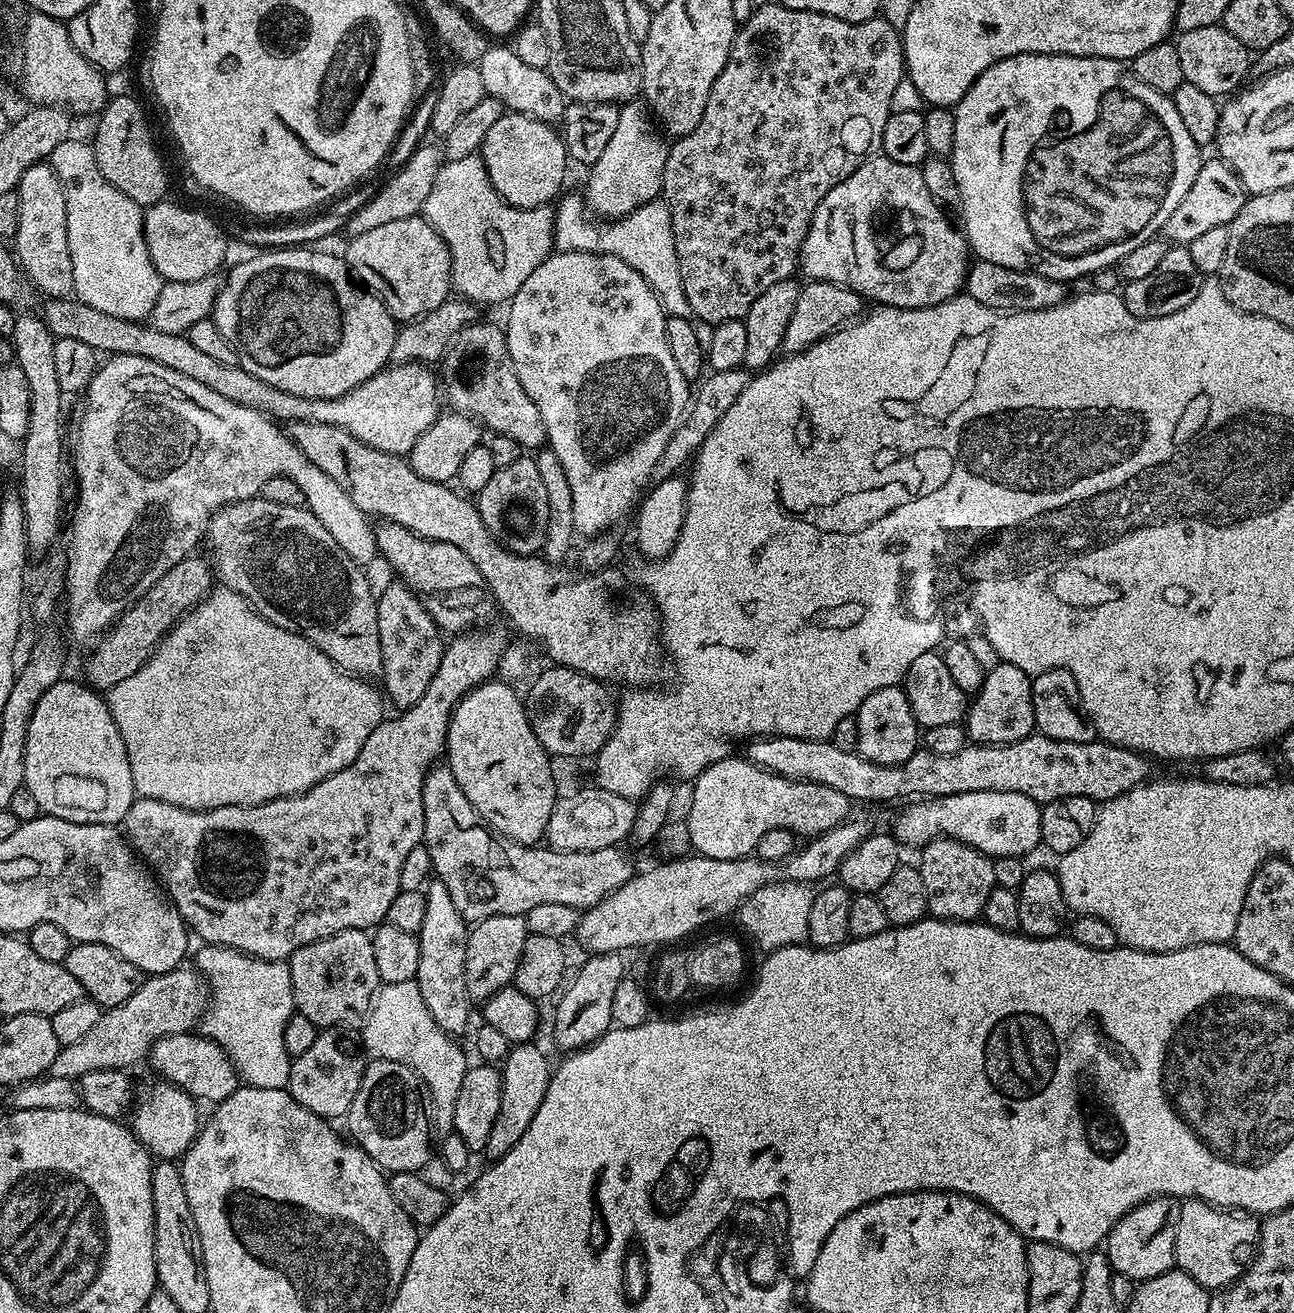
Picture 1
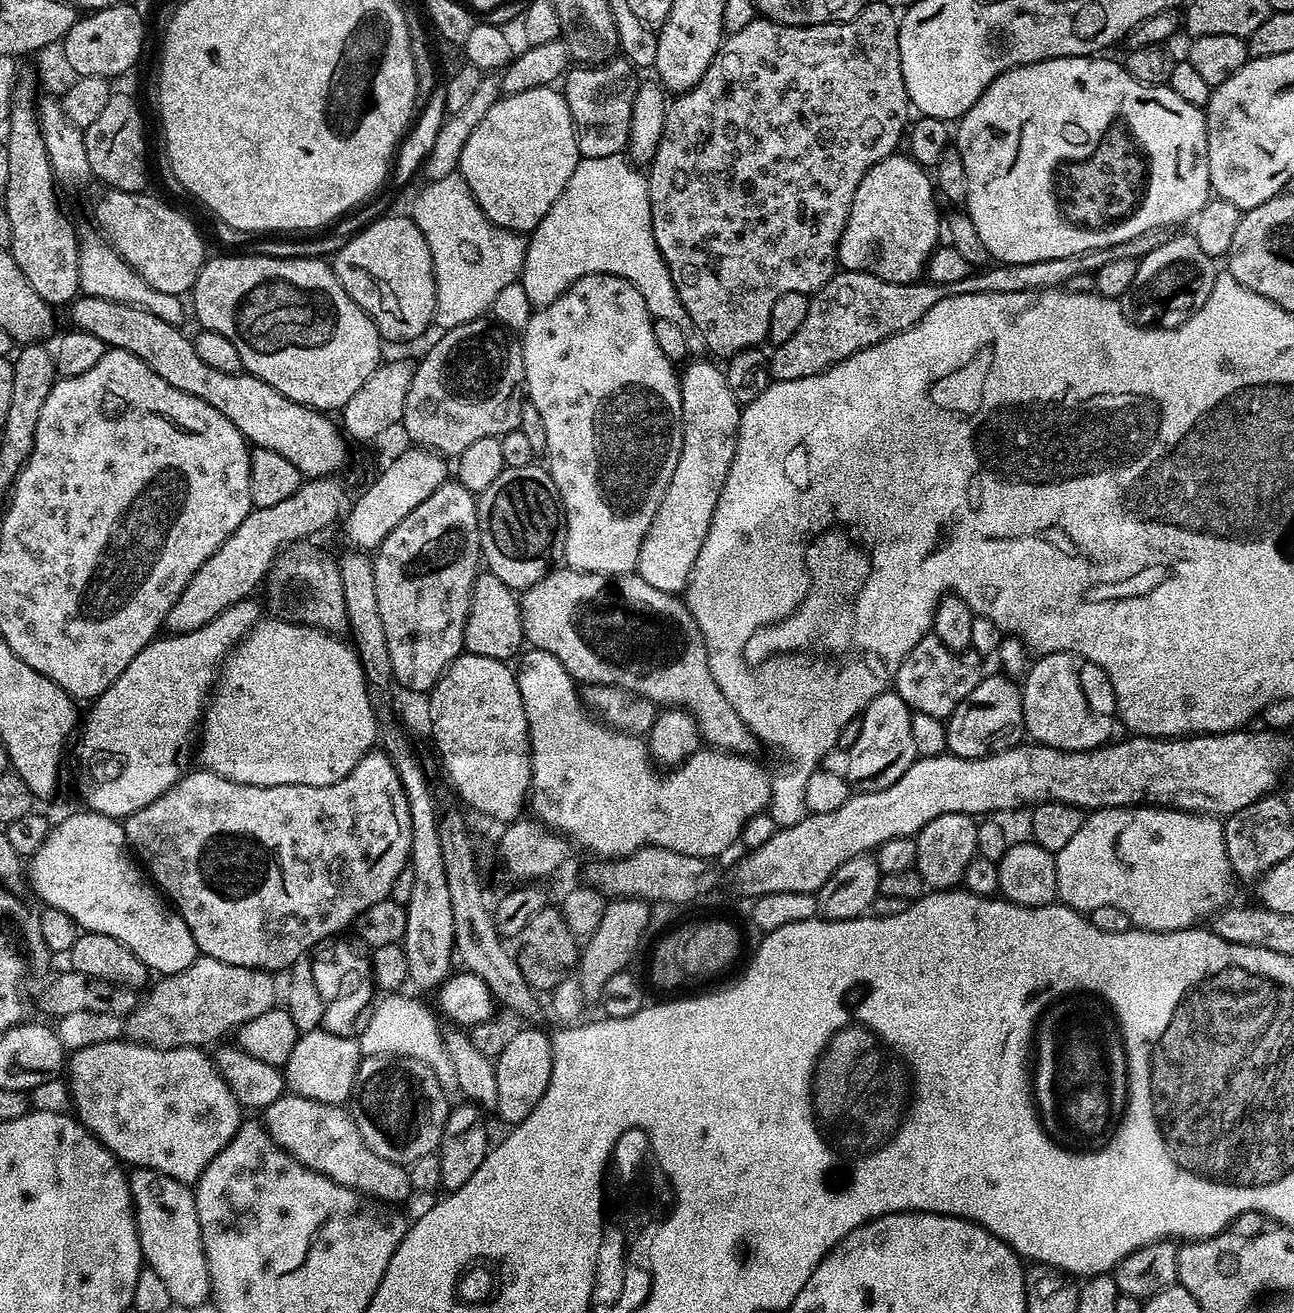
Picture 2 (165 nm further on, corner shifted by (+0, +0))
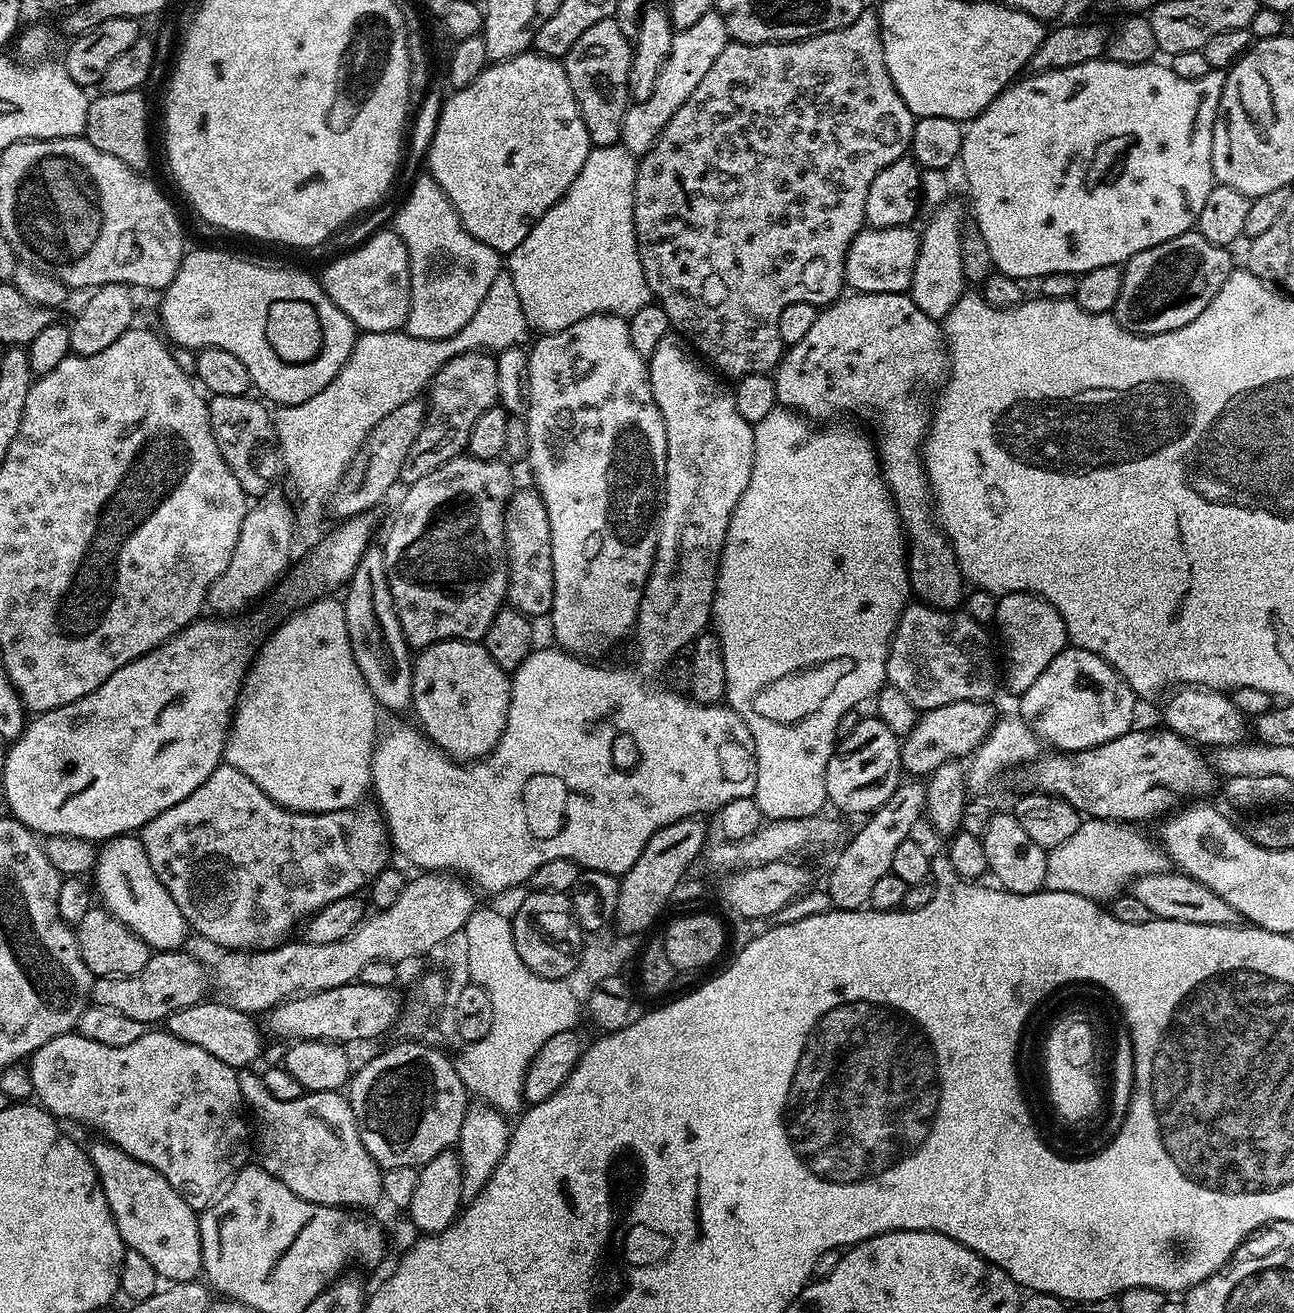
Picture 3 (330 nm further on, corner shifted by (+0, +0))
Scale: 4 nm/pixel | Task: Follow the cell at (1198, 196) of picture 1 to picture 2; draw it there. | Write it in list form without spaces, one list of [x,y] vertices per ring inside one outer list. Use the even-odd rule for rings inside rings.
[[[1167,228],[1146,230],[1146,234],[1137,234],[1126,242],[1114,246],[1102,247],[1096,251],[1070,255],[1067,258],[1042,259],[1038,262],[996,264],[985,270],[978,270],[961,281],[933,283],[929,280],[915,284],[886,282],[869,272],[837,271],[836,275],[816,292],[811,293],[806,318],[786,342],[775,345],[770,352],[768,370],[773,381],[797,380],[810,378],[824,372],[830,366],[850,358],[858,350],[874,346],[910,326],[914,326],[930,309],[944,297],[956,297],[958,294],[970,293],[1020,293],[1051,291],[1063,287],[1071,275],[1096,271],[1107,262],[1117,258],[1134,258],[1158,250],[1162,242],[1170,239]]]

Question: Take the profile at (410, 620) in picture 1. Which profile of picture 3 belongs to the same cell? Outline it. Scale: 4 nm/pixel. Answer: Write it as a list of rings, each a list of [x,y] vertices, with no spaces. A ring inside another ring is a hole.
[[[461,454],[426,474],[426,478],[407,485],[408,493],[400,500],[400,509],[382,547],[398,622],[412,650],[428,648],[443,640],[483,641],[490,622],[505,607],[508,598],[506,505],[514,492],[512,472],[507,466],[500,460],[477,460],[475,456]]]

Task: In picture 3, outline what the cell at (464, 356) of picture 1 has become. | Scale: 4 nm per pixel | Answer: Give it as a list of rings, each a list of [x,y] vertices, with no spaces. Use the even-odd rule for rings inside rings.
[[[485,351],[458,354],[458,358],[450,358],[450,362],[438,370],[426,389],[430,403],[424,413],[424,425],[410,446],[410,454],[406,454],[406,462],[402,462],[401,485],[407,486],[418,482],[418,478],[426,478],[426,474],[438,470],[438,466],[450,462],[467,449],[474,422],[478,422],[486,410],[497,407],[499,401],[496,359],[495,355]]]

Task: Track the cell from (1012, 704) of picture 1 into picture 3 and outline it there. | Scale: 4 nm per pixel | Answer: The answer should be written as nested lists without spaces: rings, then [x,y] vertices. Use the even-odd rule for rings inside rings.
[[[982,700],[950,702],[950,706],[929,708],[917,719],[908,736],[903,737],[900,762],[905,773],[920,778],[953,758],[968,758],[986,738],[998,719],[991,703]]]

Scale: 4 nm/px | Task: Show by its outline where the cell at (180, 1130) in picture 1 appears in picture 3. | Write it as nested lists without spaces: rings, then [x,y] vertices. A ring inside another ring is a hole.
[[[73,1030],[58,1038],[50,1038],[50,1042],[46,1042],[46,1046],[42,1046],[38,1051],[32,1053],[30,1071],[32,1090],[41,1108],[51,1112],[61,1121],[85,1120],[86,1123],[93,1124],[100,1131],[99,1135],[108,1143],[118,1146],[126,1154],[138,1158],[138,1162],[146,1162],[146,1166],[158,1170],[158,1174],[162,1174],[162,1178],[166,1178],[166,1182],[170,1182],[170,1186],[174,1186],[174,1190],[178,1190],[178,1194],[182,1194],[186,1198],[186,1206],[190,1206],[198,1214],[205,1208],[209,1208],[212,1201],[223,1193],[232,1177],[249,1163],[247,1140],[250,1120],[246,1115],[242,1092],[239,1090],[237,1069],[226,1066],[226,1062],[214,1058],[214,1054],[202,1050],[202,1046],[194,1046],[190,1042],[182,1042],[182,1038],[174,1038],[167,1030],[145,1030],[142,1038],[130,1042],[130,1046],[102,1046],[102,1042],[94,1042]]]

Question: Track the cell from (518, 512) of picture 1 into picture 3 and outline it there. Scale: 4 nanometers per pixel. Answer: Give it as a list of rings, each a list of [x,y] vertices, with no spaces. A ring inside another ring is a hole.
[[[527,486],[511,497],[506,512],[508,546],[507,603],[529,618],[549,615],[554,602],[554,562],[550,546],[550,518],[535,487]]]

